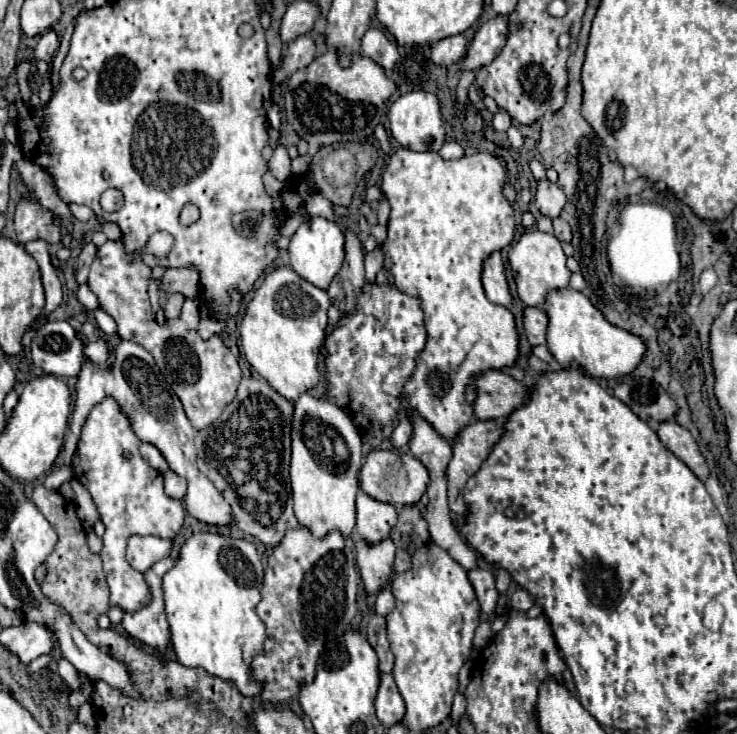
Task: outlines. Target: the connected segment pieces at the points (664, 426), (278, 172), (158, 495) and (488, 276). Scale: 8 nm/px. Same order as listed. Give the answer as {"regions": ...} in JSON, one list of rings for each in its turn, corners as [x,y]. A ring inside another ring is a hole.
{"regions":[[[[668,421],[668,423],[660,423],[658,427],[658,437],[660,441],[680,459],[684,461],[698,479],[706,479],[710,475],[708,463],[696,443],[696,439],[690,435],[688,429],[680,427],[676,421]]],[[[278,145],[278,147],[274,149],[274,155],[272,155],[272,159],[268,161],[268,167],[270,167],[272,175],[274,175],[278,181],[282,181],[282,183],[292,175],[292,171],[290,171],[290,157],[288,157],[288,153],[286,153],[286,147]]],[[[106,397],[90,411],[72,459],[74,479],[90,491],[100,519],[106,525],[100,557],[110,587],[110,607],[120,607],[122,611],[140,611],[152,601],[152,591],[144,575],[126,561],[128,539],[132,535],[160,535],[172,539],[186,517],[182,501],[164,493],[162,473],[142,459],[138,445],[140,441],[132,431],[128,417],[122,413],[122,407],[112,397]],[[124,453],[130,453],[130,459],[126,459]]],[[[500,251],[492,253],[492,255],[488,257],[488,261],[484,263],[482,283],[484,283],[486,297],[488,297],[492,303],[504,305],[504,307],[508,307],[508,305],[512,303],[512,293],[510,293],[510,287],[508,287],[506,269],[504,269],[504,259],[502,259]]]]}

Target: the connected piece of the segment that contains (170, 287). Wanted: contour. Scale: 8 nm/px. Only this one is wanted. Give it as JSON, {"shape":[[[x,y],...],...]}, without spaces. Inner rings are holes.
{"shape":[[[192,267],[166,269],[160,283],[162,283],[162,291],[166,295],[182,293],[186,299],[198,295],[198,275],[196,275],[196,269],[192,269]]]}

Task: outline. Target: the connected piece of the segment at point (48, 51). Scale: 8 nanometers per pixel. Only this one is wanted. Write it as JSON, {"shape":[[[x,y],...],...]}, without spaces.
{"shape":[[[54,31],[44,33],[44,35],[40,37],[36,49],[34,49],[34,59],[36,59],[36,61],[42,59],[42,61],[46,61],[46,63],[52,63],[52,57],[54,57],[58,45],[60,45],[60,43],[58,43],[58,35],[56,35]]]}

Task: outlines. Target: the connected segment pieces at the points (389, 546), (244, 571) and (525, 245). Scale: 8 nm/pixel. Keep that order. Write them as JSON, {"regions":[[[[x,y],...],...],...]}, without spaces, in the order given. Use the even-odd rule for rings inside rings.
{"regions":[[[[356,537],[354,547],[356,547],[356,563],[358,563],[366,591],[378,593],[392,573],[394,551],[396,551],[392,539],[386,537],[378,543],[368,543]]],[[[214,533],[192,535],[180,549],[180,557],[162,579],[166,615],[172,633],[172,645],[178,661],[184,667],[202,667],[208,675],[232,681],[244,697],[258,697],[262,685],[252,675],[252,661],[264,653],[266,627],[256,613],[256,605],[262,599],[264,565],[256,547],[244,539],[228,539]]],[[[538,229],[526,231],[520,237],[520,241],[512,247],[512,251],[508,253],[508,261],[510,261],[510,267],[514,271],[516,289],[518,289],[520,299],[524,301],[524,305],[540,307],[540,305],[544,305],[546,295],[550,291],[570,287],[572,271],[566,267],[566,255],[562,251],[560,241],[550,233],[542,233]]]]}

